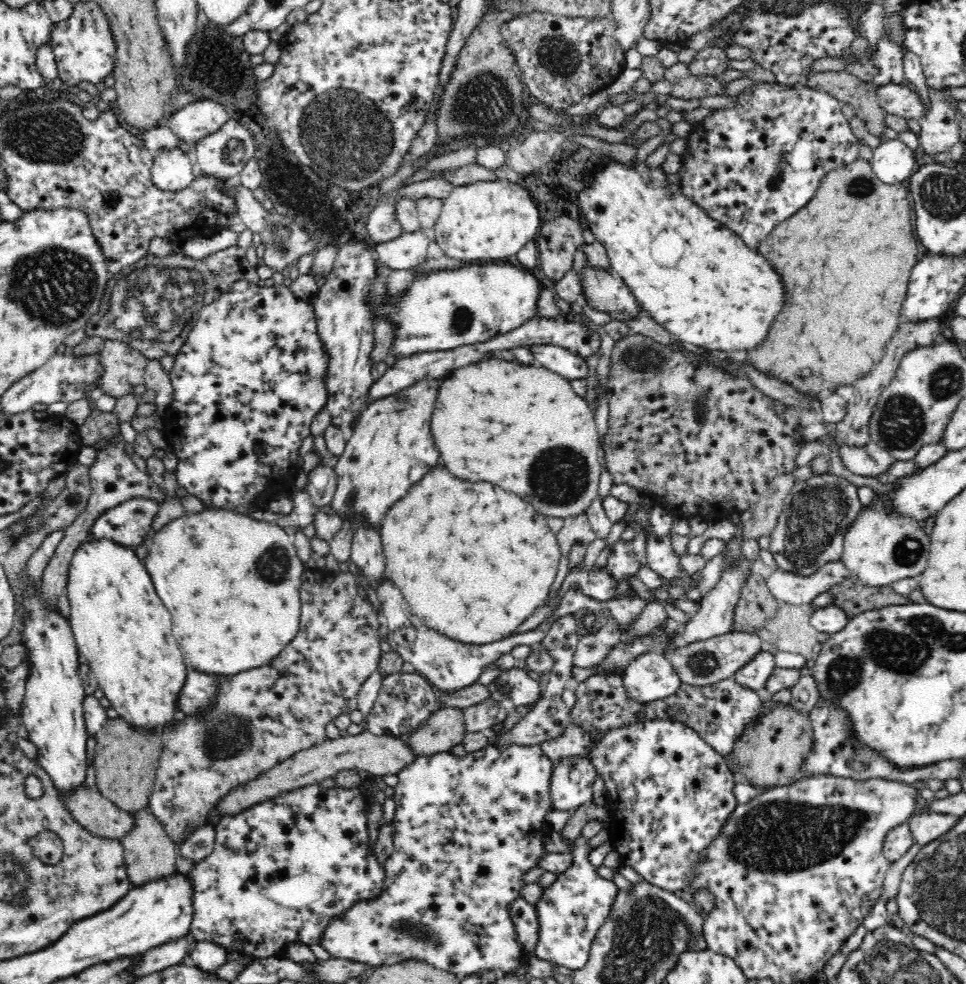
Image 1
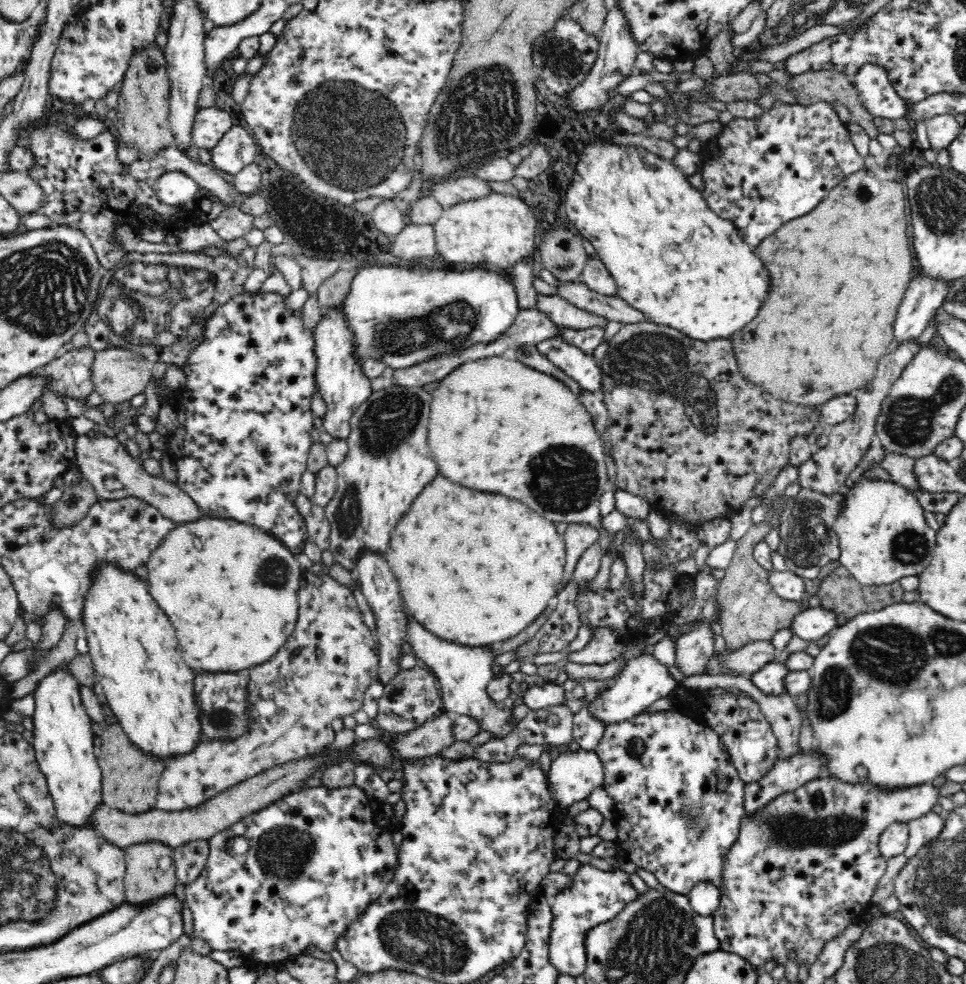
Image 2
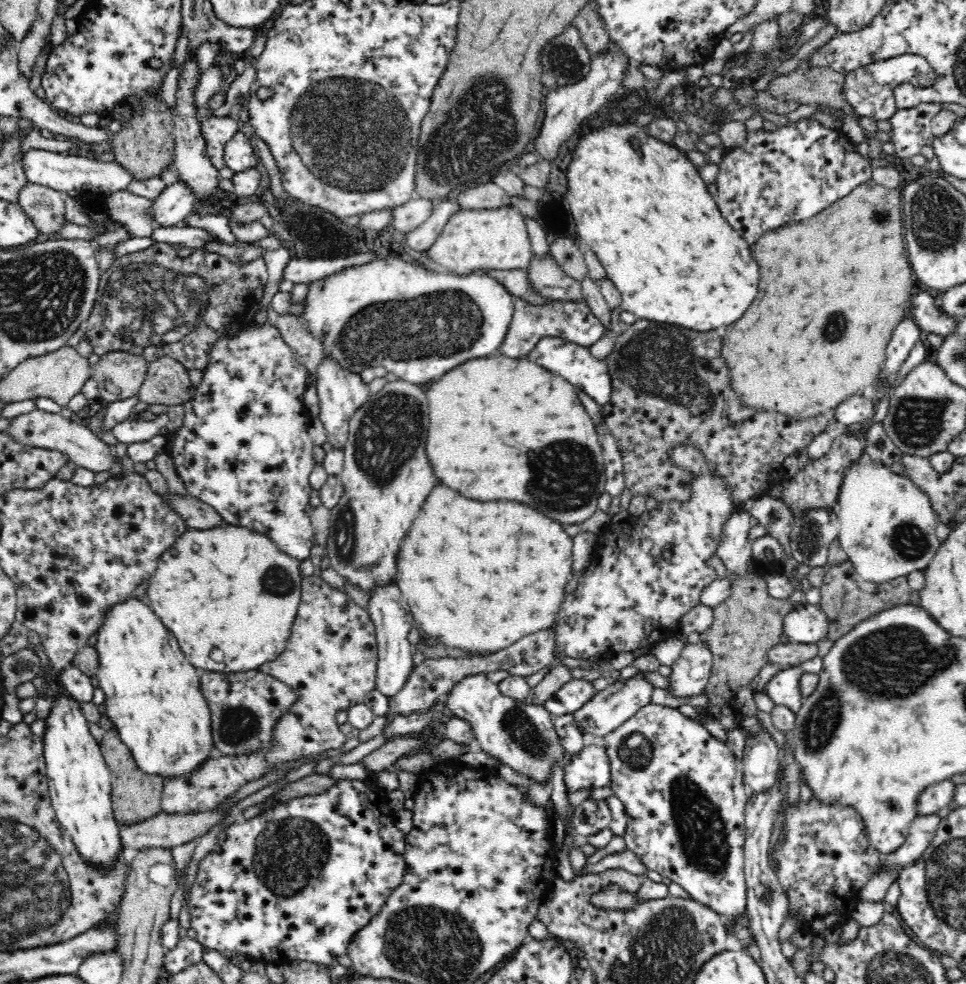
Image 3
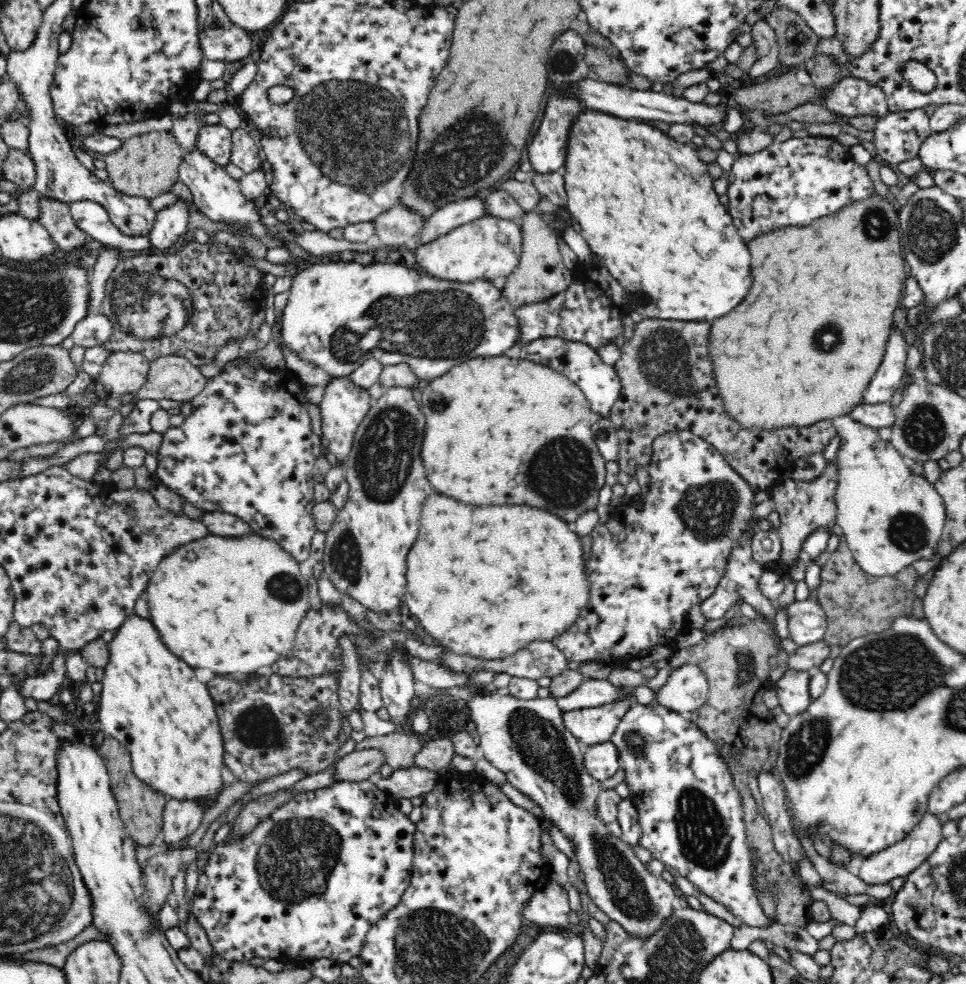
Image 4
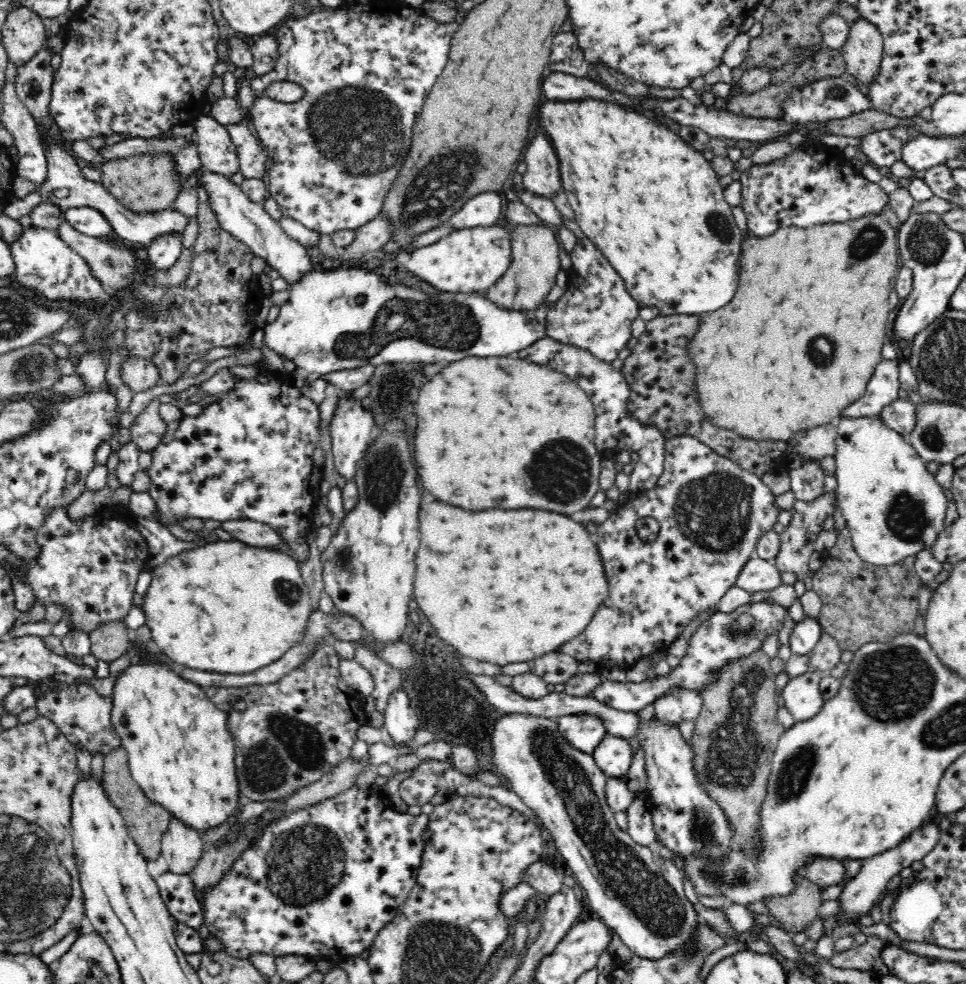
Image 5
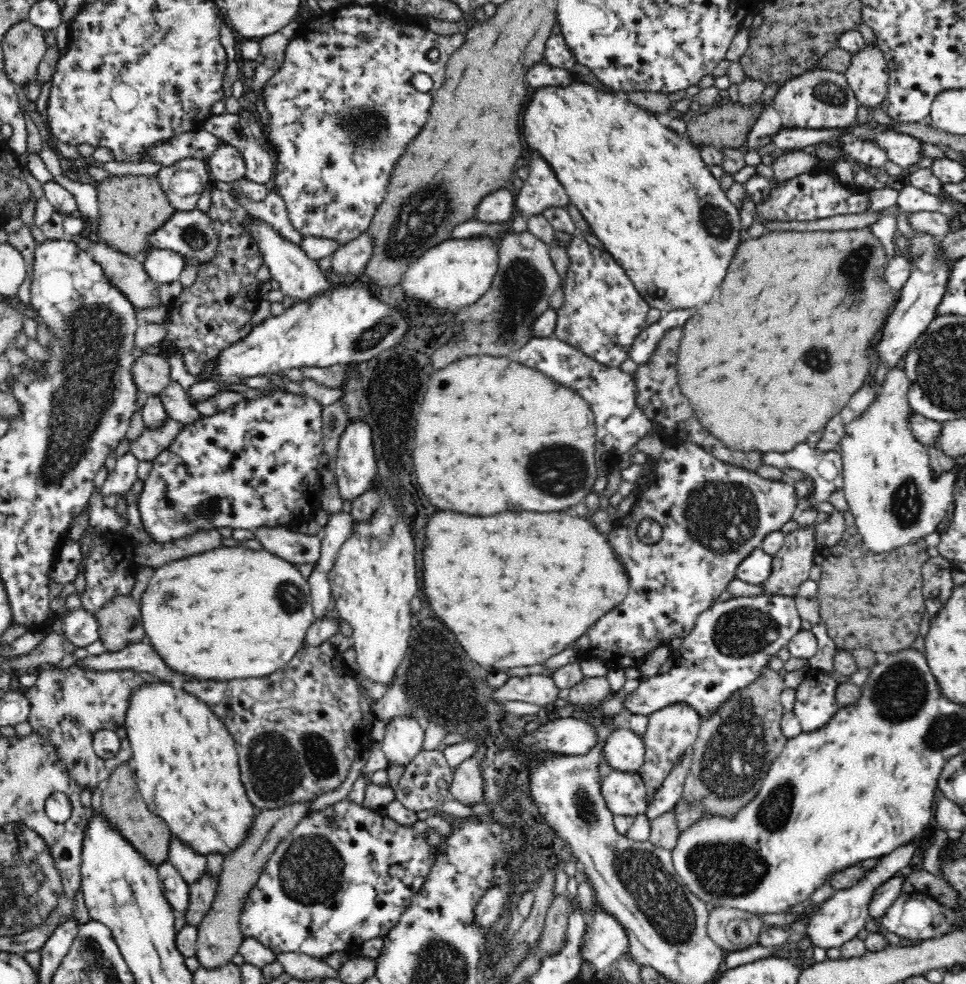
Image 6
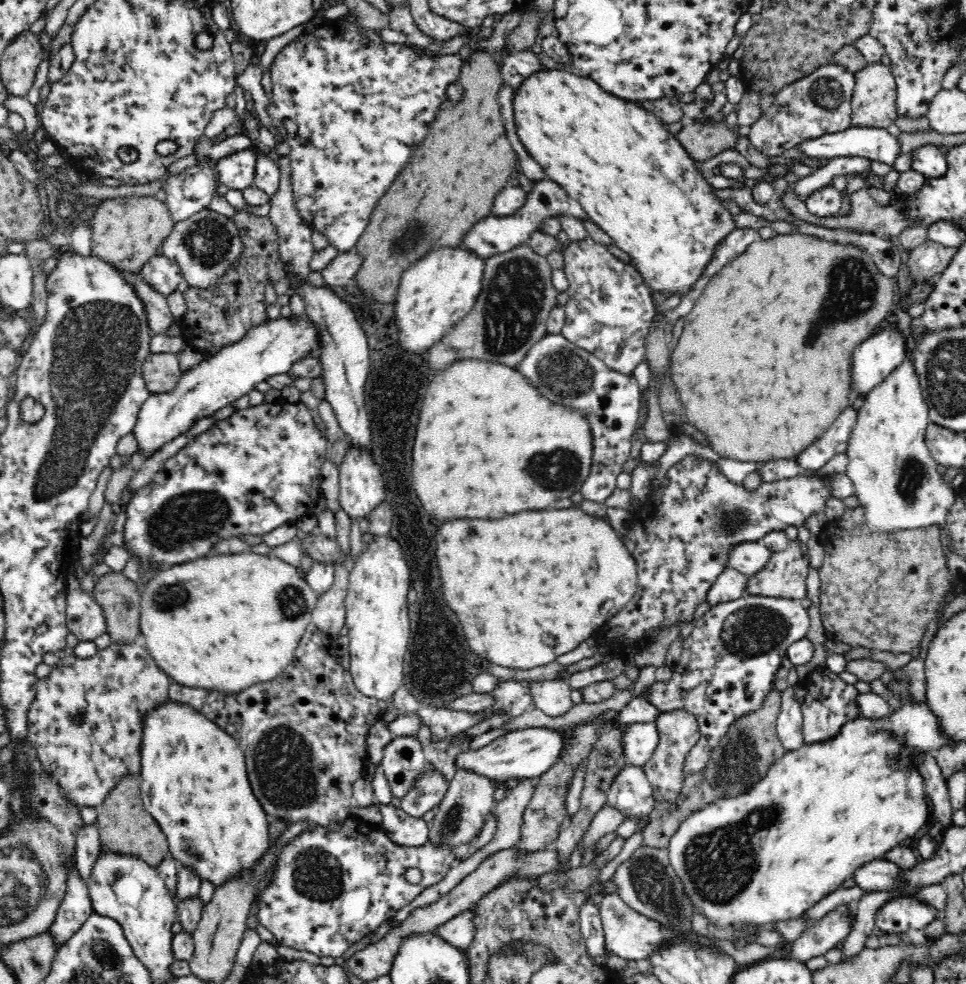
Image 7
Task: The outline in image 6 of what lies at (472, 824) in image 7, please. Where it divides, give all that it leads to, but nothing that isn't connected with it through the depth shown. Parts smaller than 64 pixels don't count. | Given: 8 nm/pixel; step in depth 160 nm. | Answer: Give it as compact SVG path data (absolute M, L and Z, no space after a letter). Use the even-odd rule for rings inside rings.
M472 756L462 761L456 768L449 789L450 798L456 799L468 807L483 801L483 770L480 769L479 763L480 760L476 756Z

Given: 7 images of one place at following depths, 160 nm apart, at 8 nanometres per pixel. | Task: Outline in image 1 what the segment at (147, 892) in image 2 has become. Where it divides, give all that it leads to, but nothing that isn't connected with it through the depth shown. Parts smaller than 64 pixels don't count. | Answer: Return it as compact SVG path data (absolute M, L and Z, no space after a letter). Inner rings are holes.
M147 808L136 810L131 814L135 819L133 830L130 830L119 839L124 849L127 875L131 884L134 887L138 887L138 884L146 884L150 880L170 876L170 873L177 872L176 858L179 855L178 848L174 841L168 837L156 816Z

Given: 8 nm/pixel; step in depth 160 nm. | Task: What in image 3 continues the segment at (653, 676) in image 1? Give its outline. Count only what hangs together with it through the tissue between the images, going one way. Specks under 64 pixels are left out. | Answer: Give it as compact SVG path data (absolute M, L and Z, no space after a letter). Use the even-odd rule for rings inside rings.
M634 668L626 672L619 681L608 685L604 690L596 692L582 708L574 713L575 722L594 736L606 736L608 732L618 728L620 724L632 718L636 712L650 703L654 689L655 686L647 679L643 671Z

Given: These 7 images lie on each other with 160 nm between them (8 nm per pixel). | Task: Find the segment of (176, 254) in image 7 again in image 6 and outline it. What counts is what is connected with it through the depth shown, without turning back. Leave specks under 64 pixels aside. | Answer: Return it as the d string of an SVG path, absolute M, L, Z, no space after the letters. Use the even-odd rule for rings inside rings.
M198 209L176 210L160 228L154 230L146 239L152 248L175 250L185 258L194 258L197 265L212 261L216 244L218 244L218 235L214 228L210 227L210 217Z

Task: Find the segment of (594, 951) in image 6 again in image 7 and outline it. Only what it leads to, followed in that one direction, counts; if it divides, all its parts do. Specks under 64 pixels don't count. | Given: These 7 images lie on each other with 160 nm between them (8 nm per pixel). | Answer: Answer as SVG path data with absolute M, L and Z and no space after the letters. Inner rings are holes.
M612 892L601 893L598 904L607 955L620 956L626 960L644 960L648 958L648 954L652 954L658 946L664 944L672 936L672 930L632 910Z

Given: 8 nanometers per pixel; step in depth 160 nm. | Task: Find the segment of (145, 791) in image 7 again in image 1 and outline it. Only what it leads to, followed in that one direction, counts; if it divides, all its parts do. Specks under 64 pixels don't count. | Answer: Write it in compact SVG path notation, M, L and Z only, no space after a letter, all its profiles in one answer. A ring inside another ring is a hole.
M89 537L82 540L68 566L68 620L79 655L88 660L87 666L96 676L100 690L104 692L112 708L132 727L138 726L143 730L158 728L160 734L160 728L174 722L174 714L178 710L176 698L186 680L186 664L172 636L170 612L164 608L160 596L156 594L146 570L134 548L106 538Z

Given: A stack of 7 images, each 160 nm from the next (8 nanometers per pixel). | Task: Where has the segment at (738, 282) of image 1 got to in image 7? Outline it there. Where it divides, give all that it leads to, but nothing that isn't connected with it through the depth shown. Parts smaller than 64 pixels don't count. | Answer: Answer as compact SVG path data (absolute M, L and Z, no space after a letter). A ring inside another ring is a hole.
M542 69L536 76L530 76L520 84L514 96L514 118L516 128L522 144L532 154L532 158L544 168L552 180L564 187L570 197L575 198L581 205L589 219L596 223L606 235L612 239L612 244L620 248L630 257L630 264L640 273L644 285L656 295L672 298L680 295L688 296L694 284L704 276L707 264L712 260L716 247L736 228L733 214L728 211L726 203L722 202L716 193L716 189L708 183L702 175L698 162L694 160L682 143L668 131L667 124L663 123L655 114L648 112L634 101L618 98L606 92L598 83L587 77L577 76L575 72L563 70Z

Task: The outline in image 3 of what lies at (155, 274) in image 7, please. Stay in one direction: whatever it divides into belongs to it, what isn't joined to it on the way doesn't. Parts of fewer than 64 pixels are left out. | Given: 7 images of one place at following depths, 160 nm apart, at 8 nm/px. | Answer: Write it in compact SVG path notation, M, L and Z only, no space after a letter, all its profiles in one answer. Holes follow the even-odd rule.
M182 179L166 185L153 200L152 208L157 226L182 224L184 218L192 212L196 199L195 191Z

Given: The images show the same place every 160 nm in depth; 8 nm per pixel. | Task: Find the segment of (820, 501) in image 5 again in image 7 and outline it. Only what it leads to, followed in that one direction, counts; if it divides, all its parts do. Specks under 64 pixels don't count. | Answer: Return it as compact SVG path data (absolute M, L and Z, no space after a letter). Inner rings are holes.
M797 538L789 540L786 550L773 553L768 564L758 574L747 577L746 594L786 597L792 600L806 597L806 580L810 570L808 552L806 543L800 542Z

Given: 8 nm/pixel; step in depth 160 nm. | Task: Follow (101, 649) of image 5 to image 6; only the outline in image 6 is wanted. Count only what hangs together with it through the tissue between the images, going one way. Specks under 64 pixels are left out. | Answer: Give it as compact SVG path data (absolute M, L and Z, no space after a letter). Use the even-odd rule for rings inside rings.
M131 595L110 599L96 614L98 636L108 652L147 640L142 624L140 604Z

